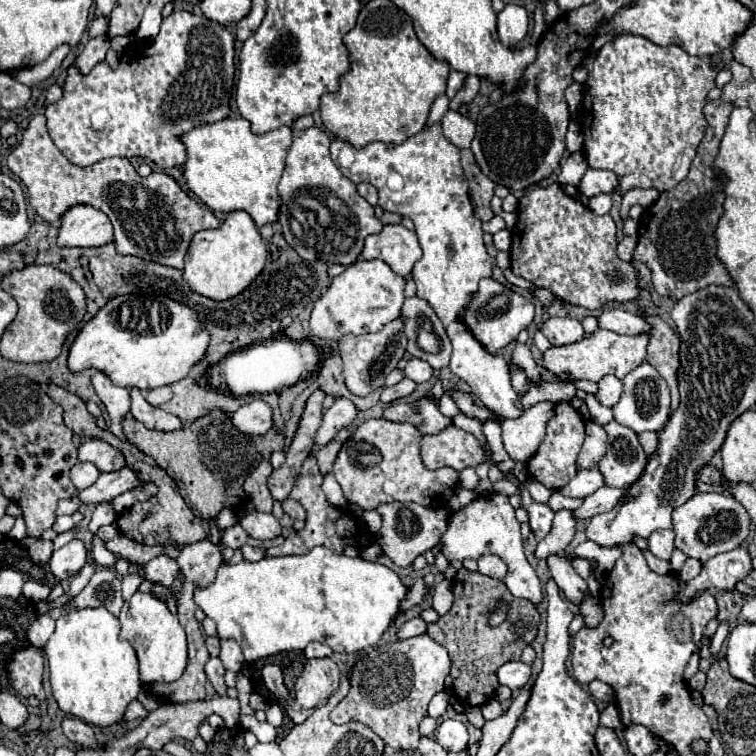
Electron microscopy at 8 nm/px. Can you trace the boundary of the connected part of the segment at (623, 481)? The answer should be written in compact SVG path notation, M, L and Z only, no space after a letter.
M611 421L603 425L609 435L607 453L599 461L599 471L605 477L609 487L627 487L635 479L639 479L639 471L643 471L647 463L647 455L637 441L635 431L629 427Z

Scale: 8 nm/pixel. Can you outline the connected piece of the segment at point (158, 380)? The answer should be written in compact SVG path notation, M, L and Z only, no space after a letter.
M119 295L111 299L77 335L69 351L71 371L83 371L95 367L103 371L119 387L139 387L141 391L163 387L185 379L193 365L197 365L209 347L209 331L199 321L199 313L185 303L173 301L169 297L159 297L153 301L143 301L137 305L137 295Z

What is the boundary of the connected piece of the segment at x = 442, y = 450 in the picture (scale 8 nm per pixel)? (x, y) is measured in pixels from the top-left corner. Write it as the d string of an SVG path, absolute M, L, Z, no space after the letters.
M447 425L435 435L423 435L421 439L421 459L431 471L441 467L453 467L461 471L473 465L473 451L481 451L481 443L471 433Z

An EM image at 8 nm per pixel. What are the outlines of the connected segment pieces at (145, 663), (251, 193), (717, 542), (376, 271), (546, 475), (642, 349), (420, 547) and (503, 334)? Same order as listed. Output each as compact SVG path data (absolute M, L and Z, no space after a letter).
M137 591L129 601L125 601L121 615L121 639L127 639L139 657L139 671L143 683L171 683L177 681L187 665L187 639L185 629L177 617L167 609L167 605L149 595Z
M227 117L217 123L207 123L201 127L191 129L189 133L183 133L179 137L187 151L187 161L183 163L183 177L187 181L187 187L213 211L229 213L243 209L247 211L257 227L263 227L265 223L277 221L277 209L279 209L279 193L277 185L281 179L281 173L285 169L285 157L291 147L291 129L279 127L275 131L269 131L267 135L253 135L249 131L249 123L241 117Z
M697 493L695 499L689 499L683 507L673 511L673 531L675 531L675 547L683 551L687 557L699 559L701 563L709 561L719 553L727 553L739 547L749 535L751 519L745 507L731 495L719 493Z
M355 261L349 265L341 275L337 275L327 293L315 303L311 313L311 333L321 339L341 339L345 333L363 335L363 333L375 333L383 325L387 325L391 319L397 319L401 315L401 307L405 301L403 295L405 279L391 271L391 267L381 261Z
M569 401L555 403L555 415L547 421L547 435L541 441L535 455L527 461L529 479L539 481L547 489L553 489L553 491L565 487L577 473L575 461L577 461L577 453L583 445L583 439L585 439L585 421L583 421L581 413Z
M597 329L593 335L583 337L577 343L563 345L563 347L551 347L543 353L545 367L557 375L563 377L565 373L571 373L573 379L589 379L589 381L601 381L605 375L615 375L617 379L623 379L629 371L633 371L637 365L645 361L649 345L649 335L617 335L613 331L601 331Z
M387 503L379 505L377 511L383 517L383 527L379 531L379 545L397 567L409 567L417 555L433 549L439 543L443 531L447 529L449 519L447 509L433 509L417 503Z
M481 279L479 281L479 295L469 303L465 311L465 323L471 327L475 337L487 347L487 351L497 353L505 345L517 339L517 335L531 325L535 317L535 307L525 297L517 295L515 291L503 287L495 279Z

